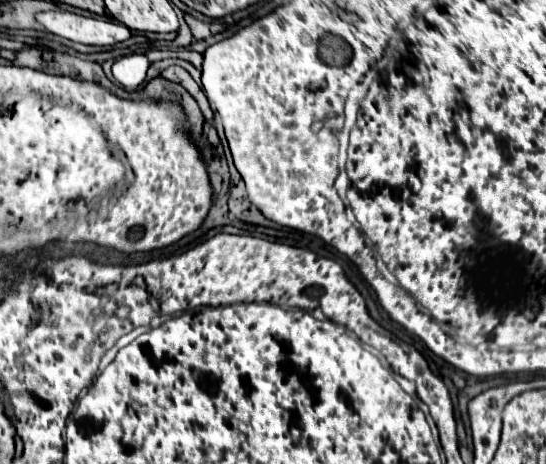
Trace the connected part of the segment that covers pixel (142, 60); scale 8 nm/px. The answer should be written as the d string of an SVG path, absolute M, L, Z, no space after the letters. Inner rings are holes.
M144 54L125 55L115 61L113 77L127 91L135 91L145 81L145 73L147 73L149 65L151 65L151 61Z

